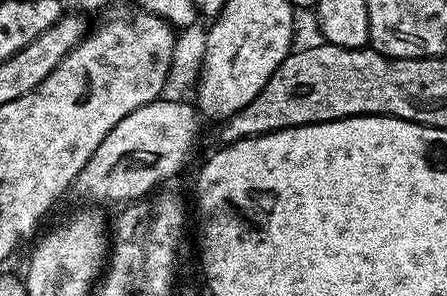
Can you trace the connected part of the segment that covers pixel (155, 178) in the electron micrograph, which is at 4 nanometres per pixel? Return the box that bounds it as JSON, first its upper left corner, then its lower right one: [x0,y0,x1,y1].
[74,99,202,203]

